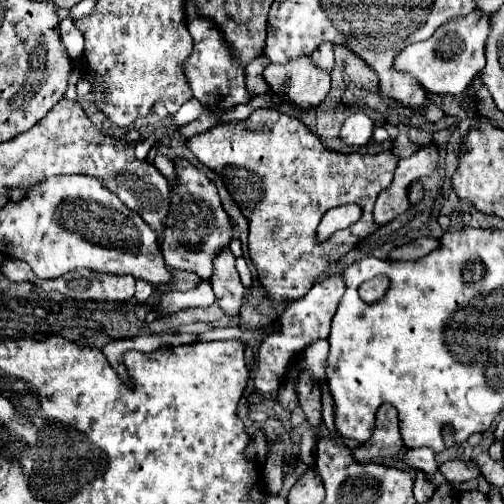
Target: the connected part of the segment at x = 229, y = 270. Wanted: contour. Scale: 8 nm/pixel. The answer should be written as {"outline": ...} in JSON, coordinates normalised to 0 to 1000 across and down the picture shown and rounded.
{"outline":[[[450,494],[427,510],[427,542],[415,554],[423,581],[431,589],[431,605],[454,629],[474,629],[478,601],[486,593],[486,569],[474,558],[474,542],[466,534],[466,510]]]}

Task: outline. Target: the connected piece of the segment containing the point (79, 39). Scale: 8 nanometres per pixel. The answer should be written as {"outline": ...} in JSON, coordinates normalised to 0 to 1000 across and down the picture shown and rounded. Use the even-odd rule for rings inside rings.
{"outline":[[[141,34],[121,42],[121,73],[125,73],[125,89],[137,97],[137,111],[143,119],[165,109],[167,73],[145,50]]]}

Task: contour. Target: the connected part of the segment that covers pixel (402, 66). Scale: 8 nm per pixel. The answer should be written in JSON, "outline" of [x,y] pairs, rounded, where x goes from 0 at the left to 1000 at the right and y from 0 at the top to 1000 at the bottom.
{"outline":[[[935,22],[931,30],[899,34],[895,42],[879,46],[847,81],[804,93],[784,117],[784,137],[823,149],[847,185],[915,188],[962,129],[962,85],[970,65],[974,30],[958,22]]]}

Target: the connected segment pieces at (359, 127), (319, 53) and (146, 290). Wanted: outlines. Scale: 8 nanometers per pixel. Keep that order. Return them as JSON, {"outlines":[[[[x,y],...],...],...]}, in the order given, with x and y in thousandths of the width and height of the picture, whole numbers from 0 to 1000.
{"outlines":[[[[720,220],[692,228],[677,252],[677,264],[673,264],[673,272],[688,288],[700,288],[700,292],[728,288],[736,268],[740,268],[740,236],[728,232]]],[[[637,85],[621,105],[617,117],[629,125],[629,133],[657,141],[661,137],[661,85]]],[[[272,556],[272,577],[268,577],[268,593],[276,601],[288,601],[304,581],[304,567],[284,556]]]]}

